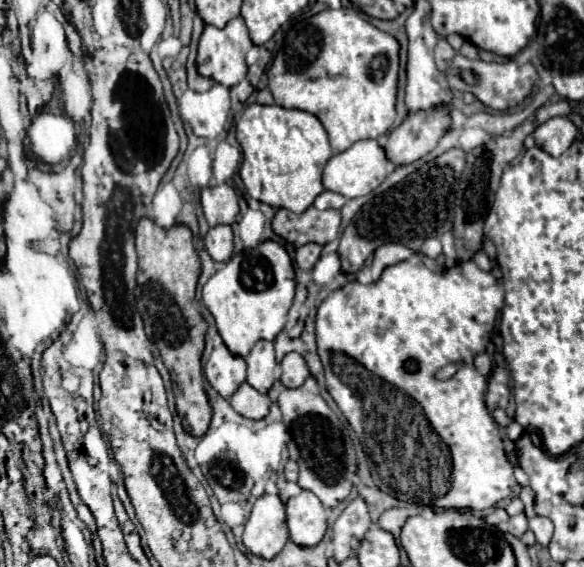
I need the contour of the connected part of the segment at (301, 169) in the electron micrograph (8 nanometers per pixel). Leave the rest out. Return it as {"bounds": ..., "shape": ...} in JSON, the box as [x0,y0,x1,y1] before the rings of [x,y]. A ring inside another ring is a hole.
{"bounds":[237,103,333,213],"shape":[[[251,103],[237,121],[237,141],[243,149],[239,175],[246,193],[271,207],[303,213],[323,191],[321,171],[333,155],[321,121],[301,109]]]}

